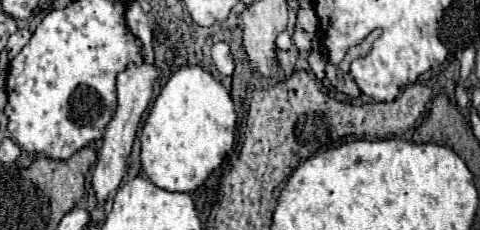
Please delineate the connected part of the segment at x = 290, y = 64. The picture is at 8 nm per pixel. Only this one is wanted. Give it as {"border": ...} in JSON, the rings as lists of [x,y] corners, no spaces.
{"border":[[[292,46],[288,52],[276,50],[276,58],[278,58],[278,64],[280,64],[280,68],[284,70],[284,74],[286,74],[286,76],[290,76],[298,58],[298,50],[294,48],[294,46]]]}

